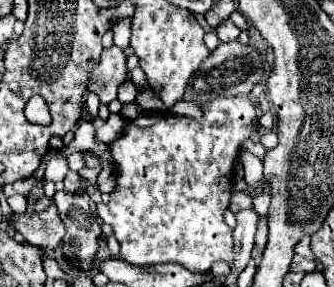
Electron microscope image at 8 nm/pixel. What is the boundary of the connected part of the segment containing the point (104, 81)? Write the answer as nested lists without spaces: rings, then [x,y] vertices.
[[[118,46],[102,50],[100,62],[96,64],[96,68],[92,68],[88,78],[88,92],[98,94],[100,104],[110,104],[112,100],[116,100],[118,86],[128,78],[124,50]]]

